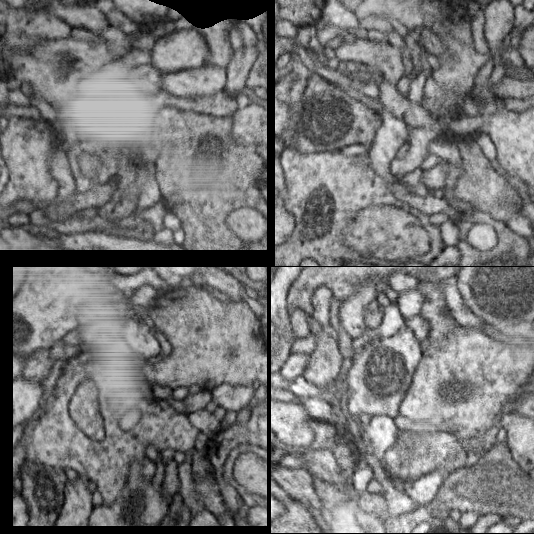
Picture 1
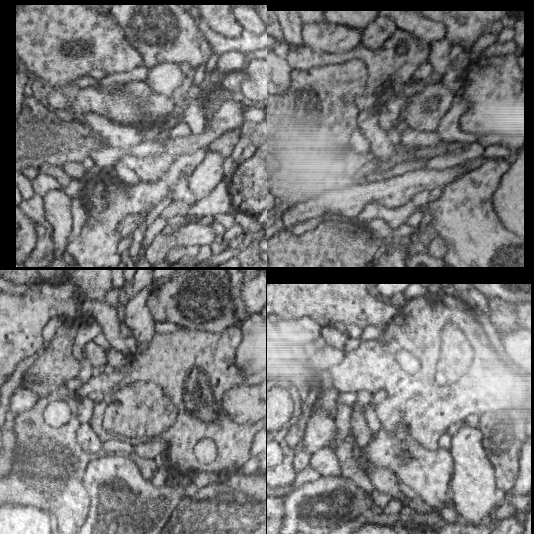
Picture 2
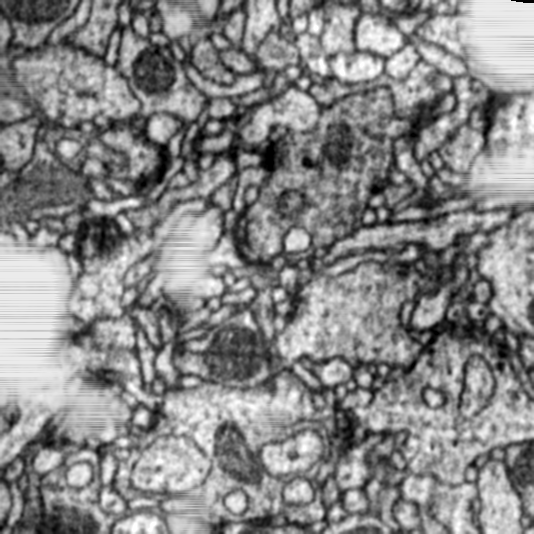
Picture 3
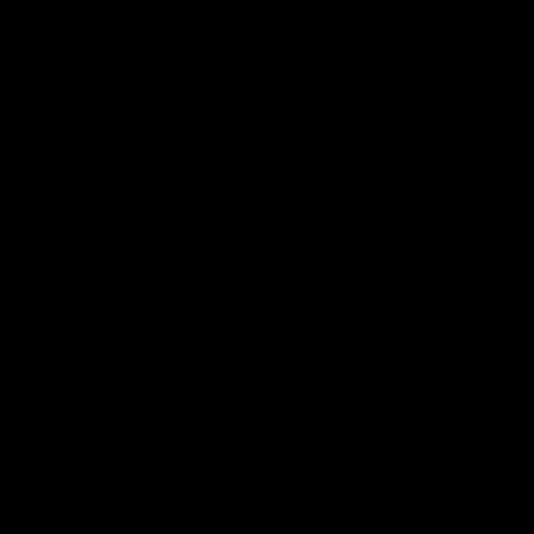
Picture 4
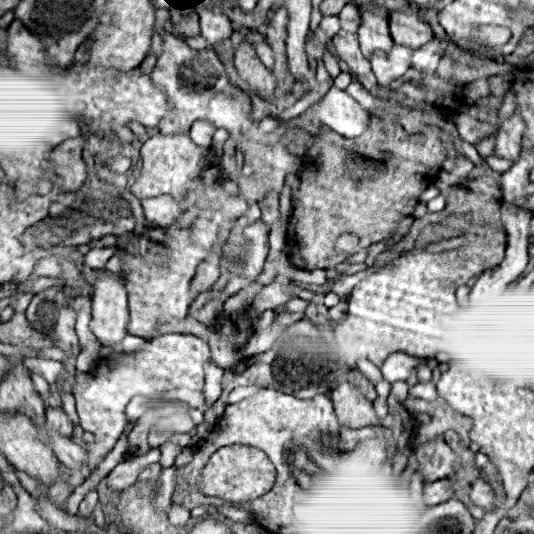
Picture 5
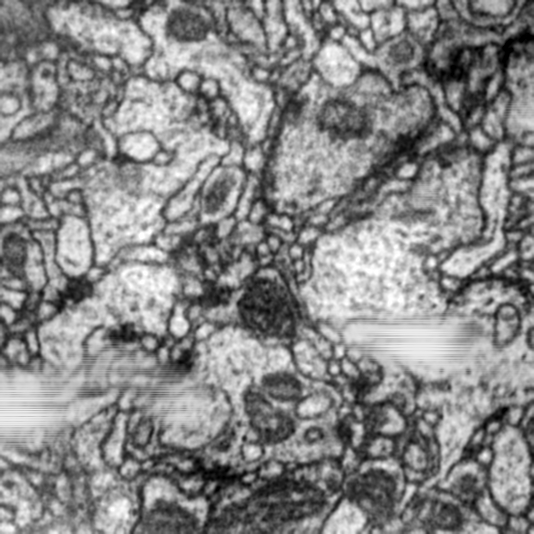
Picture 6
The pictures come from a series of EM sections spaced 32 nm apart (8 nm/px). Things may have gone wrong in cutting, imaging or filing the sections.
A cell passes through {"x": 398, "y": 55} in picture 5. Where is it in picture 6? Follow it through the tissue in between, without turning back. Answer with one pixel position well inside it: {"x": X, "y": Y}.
{"x": 386, "y": 24}

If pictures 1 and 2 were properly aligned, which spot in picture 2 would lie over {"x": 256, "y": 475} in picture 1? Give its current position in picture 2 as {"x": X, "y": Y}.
{"x": 272, "y": 410}

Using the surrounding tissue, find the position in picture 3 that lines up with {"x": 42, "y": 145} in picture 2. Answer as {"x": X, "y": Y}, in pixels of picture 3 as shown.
{"x": 44, "y": 196}

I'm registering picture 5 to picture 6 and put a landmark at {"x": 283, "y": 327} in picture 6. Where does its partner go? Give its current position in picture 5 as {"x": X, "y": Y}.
{"x": 320, "y": 376}

